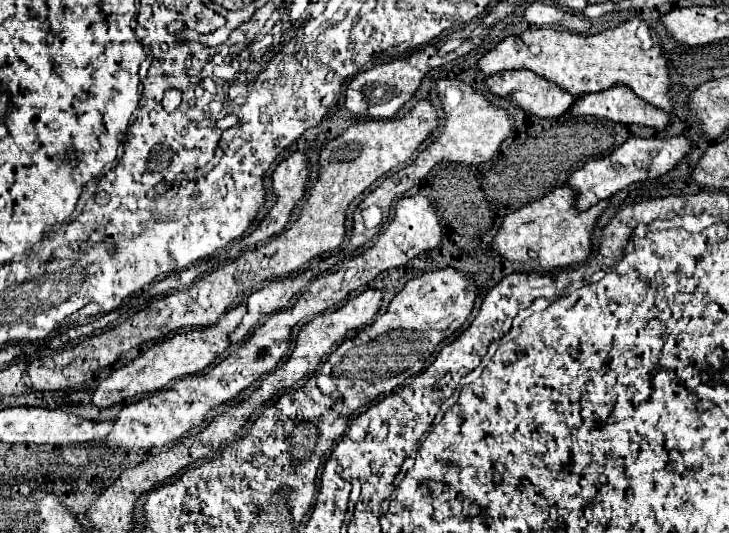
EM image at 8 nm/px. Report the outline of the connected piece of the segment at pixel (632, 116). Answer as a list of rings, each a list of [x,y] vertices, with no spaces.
[[[616,85],[600,93],[582,95],[574,103],[570,113],[604,117],[618,123],[638,123],[658,131],[664,131],[670,123],[670,115],[666,111],[642,101],[636,93],[632,93],[632,89],[626,89],[624,85]]]

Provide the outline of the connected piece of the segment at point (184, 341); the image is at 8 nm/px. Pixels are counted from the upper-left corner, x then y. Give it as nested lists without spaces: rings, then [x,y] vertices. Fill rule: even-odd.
[[[244,301],[236,307],[232,307],[228,313],[224,313],[224,317],[210,325],[210,327],[202,327],[202,329],[184,329],[180,333],[176,333],[170,339],[164,339],[160,343],[156,343],[152,349],[144,351],[140,357],[136,357],[134,361],[130,361],[128,365],[116,369],[110,377],[106,377],[96,393],[94,393],[94,405],[104,409],[104,407],[112,407],[118,403],[124,403],[126,399],[140,395],[140,393],[152,393],[152,391],[160,391],[162,387],[166,387],[170,381],[180,379],[184,375],[192,375],[192,373],[200,373],[204,371],[218,355],[222,355],[230,345],[230,333],[234,333],[234,329],[240,325],[242,317],[246,313],[246,305]]]

